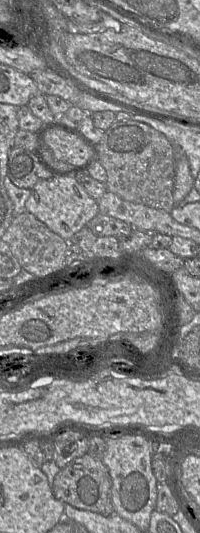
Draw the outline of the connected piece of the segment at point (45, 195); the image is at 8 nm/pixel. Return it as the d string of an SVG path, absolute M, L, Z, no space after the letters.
M73 176L53 177L41 180L31 189L25 209L65 240L87 225L98 213L98 203Z

